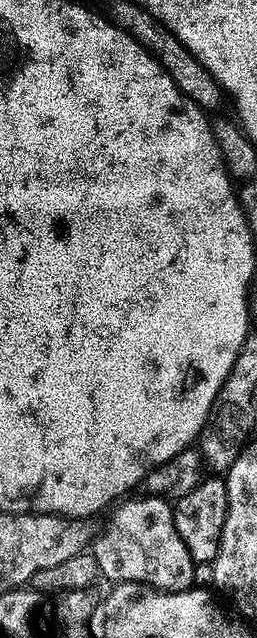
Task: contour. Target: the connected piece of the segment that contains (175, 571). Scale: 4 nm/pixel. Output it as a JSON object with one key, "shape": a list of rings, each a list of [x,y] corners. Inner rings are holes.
{"shape":[[[164,496],[139,497],[121,501],[115,507],[112,527],[95,539],[94,553],[101,575],[107,576],[112,570],[112,562],[117,562],[119,577],[125,582],[138,582],[153,590],[169,592],[189,589],[198,566],[192,561],[182,536],[178,536],[178,528],[174,528],[173,503]]]}

